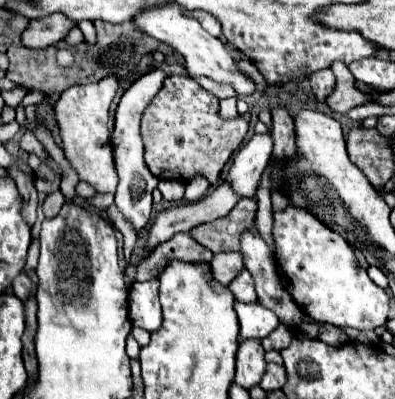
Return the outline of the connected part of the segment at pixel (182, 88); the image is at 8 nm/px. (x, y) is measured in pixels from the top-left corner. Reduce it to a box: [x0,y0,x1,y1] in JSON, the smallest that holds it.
[141,76,247,184]

